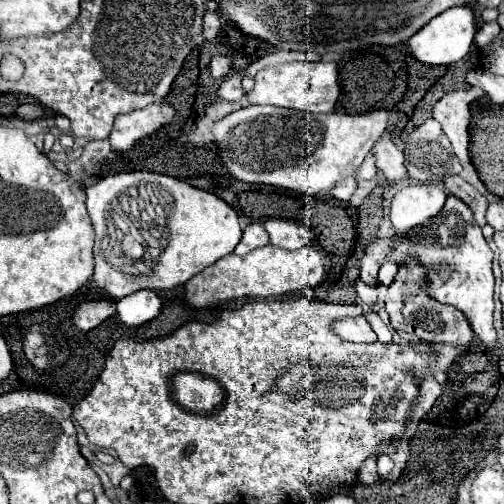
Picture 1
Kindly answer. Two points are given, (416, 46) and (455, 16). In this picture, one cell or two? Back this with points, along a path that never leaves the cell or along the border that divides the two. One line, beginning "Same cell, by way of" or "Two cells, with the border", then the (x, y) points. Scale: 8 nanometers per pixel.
Same cell, by way of (421, 49)

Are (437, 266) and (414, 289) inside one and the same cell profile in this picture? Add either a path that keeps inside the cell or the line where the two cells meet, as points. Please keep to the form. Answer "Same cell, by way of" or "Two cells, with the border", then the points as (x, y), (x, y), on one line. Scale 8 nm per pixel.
Two cells, with the border (414, 260), (422, 262), (427, 267), (426, 280), (430, 295), (436, 301), (453, 305), (460, 309), (460, 311), (463, 311), (474, 330), (476, 341)

